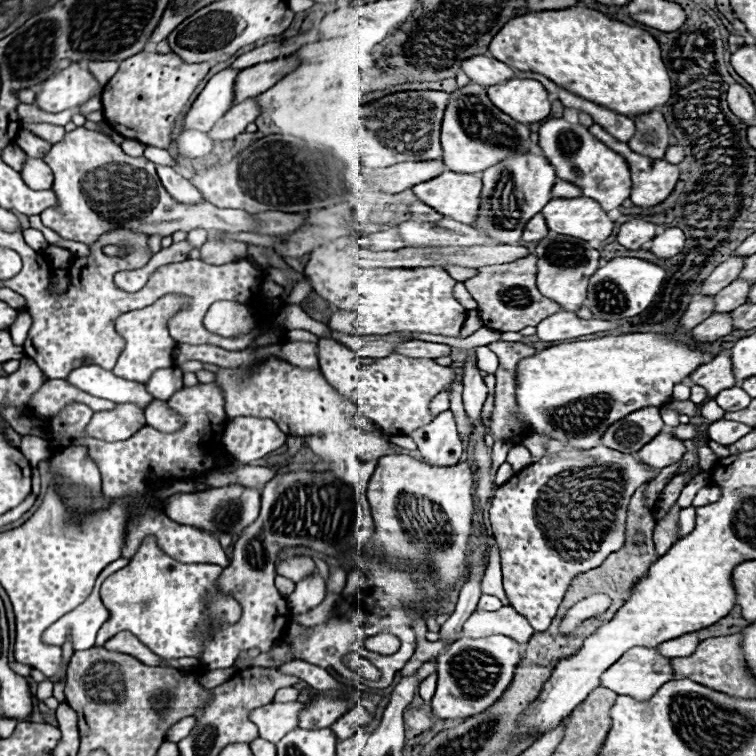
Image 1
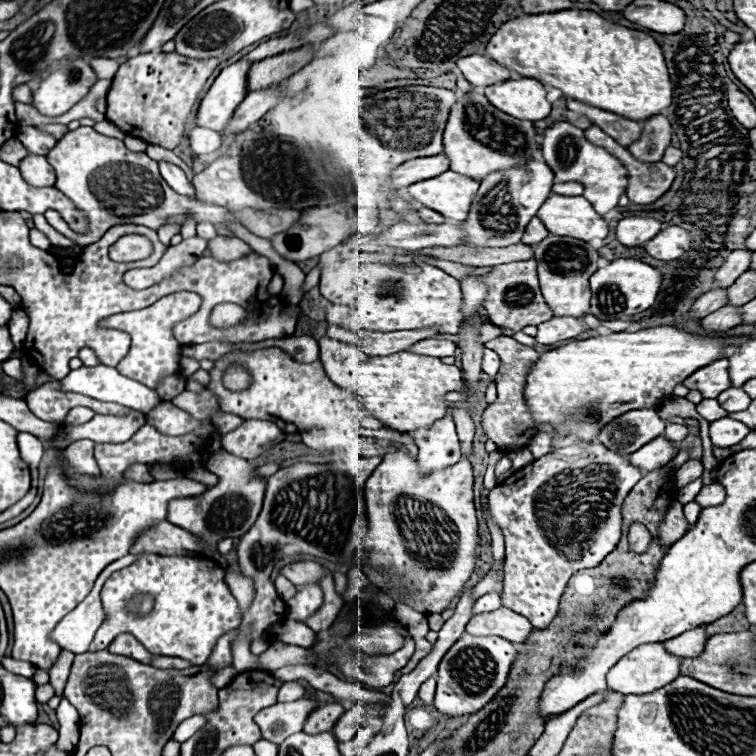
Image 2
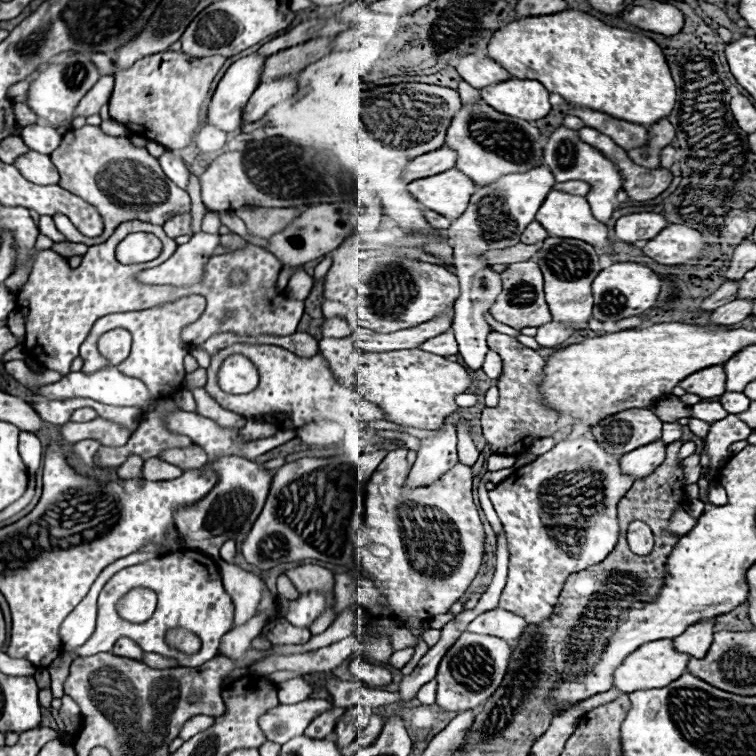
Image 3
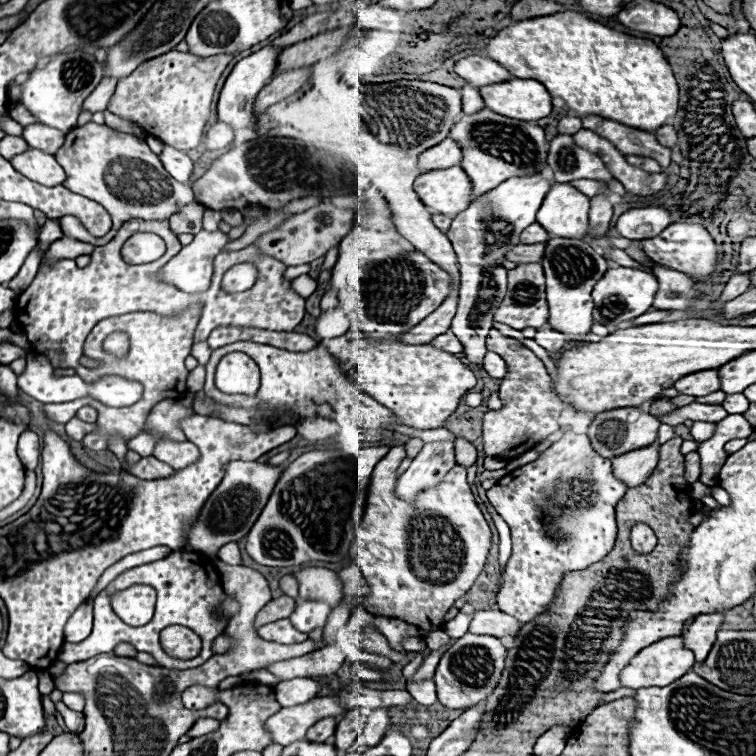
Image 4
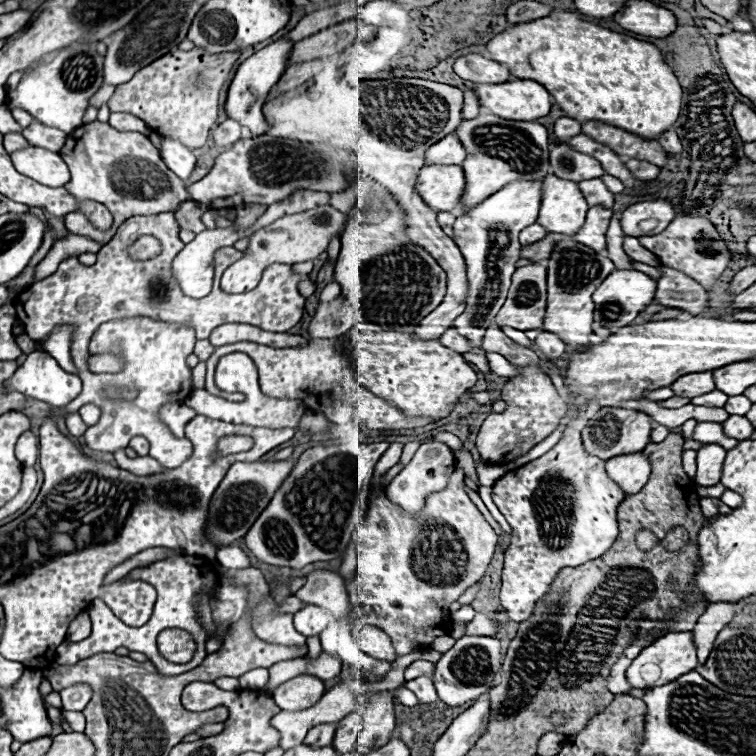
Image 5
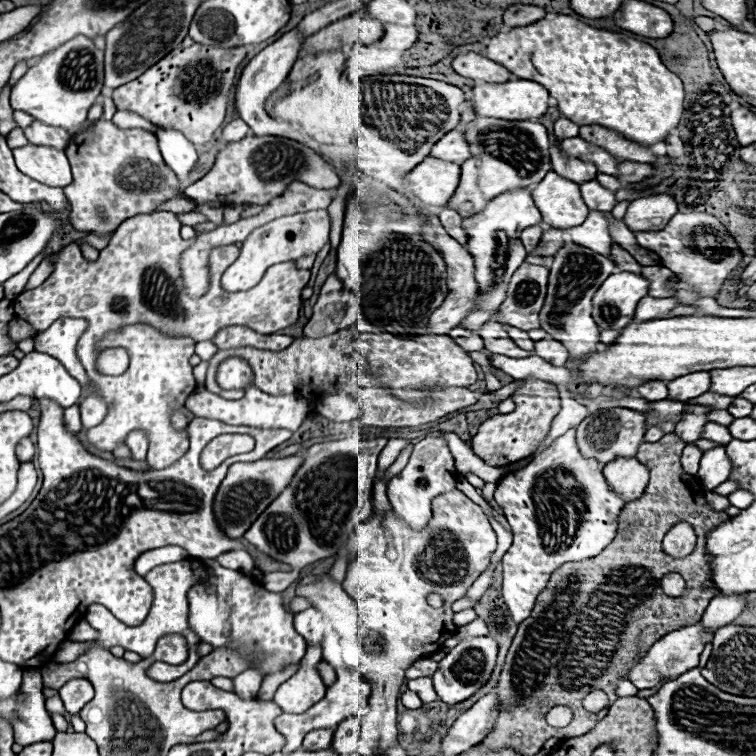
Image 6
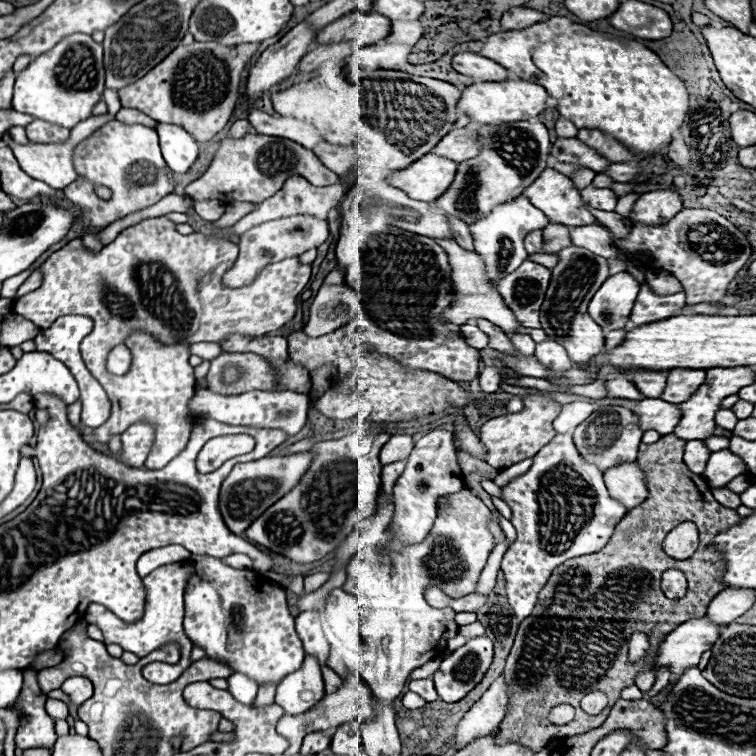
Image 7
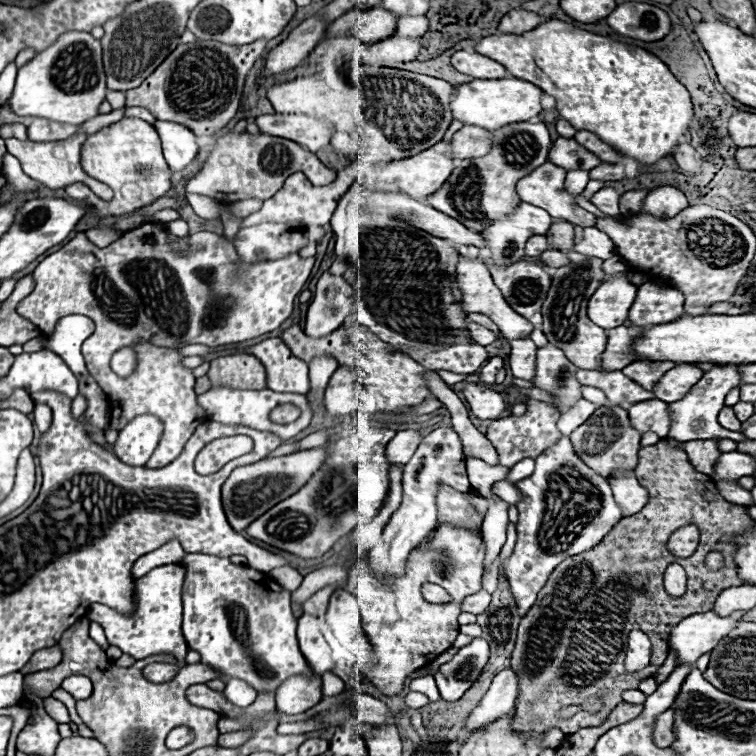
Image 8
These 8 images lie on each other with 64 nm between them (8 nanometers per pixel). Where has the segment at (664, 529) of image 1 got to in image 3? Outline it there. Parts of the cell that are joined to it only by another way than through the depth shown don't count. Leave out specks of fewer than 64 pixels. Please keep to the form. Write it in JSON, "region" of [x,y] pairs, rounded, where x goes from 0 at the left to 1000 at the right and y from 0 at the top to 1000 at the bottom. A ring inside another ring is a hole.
{"region":[[[897,673],[885,687],[884,701],[894,708],[902,709],[910,705],[922,688],[917,688],[903,673]]]}

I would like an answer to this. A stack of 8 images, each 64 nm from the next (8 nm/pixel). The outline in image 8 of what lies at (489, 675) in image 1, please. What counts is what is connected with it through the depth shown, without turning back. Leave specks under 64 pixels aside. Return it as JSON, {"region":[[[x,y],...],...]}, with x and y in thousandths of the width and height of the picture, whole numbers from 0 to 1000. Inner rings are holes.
{"region":[[[627,844],[622,852],[608,857],[598,873],[582,881],[582,886],[574,892],[577,907],[582,913],[582,921],[590,929],[608,926],[614,915],[627,905],[646,876],[648,854],[640,844]]]}

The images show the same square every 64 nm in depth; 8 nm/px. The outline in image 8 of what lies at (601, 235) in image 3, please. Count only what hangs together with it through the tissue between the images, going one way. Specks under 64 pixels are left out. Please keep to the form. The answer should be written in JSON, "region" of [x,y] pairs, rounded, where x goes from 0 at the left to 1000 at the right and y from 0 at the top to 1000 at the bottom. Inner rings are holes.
{"region":[[[722,214],[704,230],[693,233],[685,241],[683,251],[688,265],[720,275],[730,288],[751,291],[770,302],[786,299],[788,286],[762,270],[762,259],[749,254],[746,238],[749,238],[749,225]]]}

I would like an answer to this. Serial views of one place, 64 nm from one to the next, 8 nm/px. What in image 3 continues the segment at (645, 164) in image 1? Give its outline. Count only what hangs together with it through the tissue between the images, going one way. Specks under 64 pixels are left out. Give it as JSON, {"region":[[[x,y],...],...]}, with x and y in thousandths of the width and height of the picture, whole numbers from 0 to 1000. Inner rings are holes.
{"region":[[[770,169],[765,177],[775,190],[796,198],[799,206],[804,206],[804,212],[810,212],[820,222],[820,228],[825,233],[825,251],[836,265],[844,265],[844,267],[862,265],[886,246],[889,228],[884,222],[876,222],[876,220],[852,222],[844,217],[836,217],[836,212],[831,212],[831,204],[825,201],[825,196],[810,190],[810,185],[804,185],[804,180],[799,180],[783,169]]]}

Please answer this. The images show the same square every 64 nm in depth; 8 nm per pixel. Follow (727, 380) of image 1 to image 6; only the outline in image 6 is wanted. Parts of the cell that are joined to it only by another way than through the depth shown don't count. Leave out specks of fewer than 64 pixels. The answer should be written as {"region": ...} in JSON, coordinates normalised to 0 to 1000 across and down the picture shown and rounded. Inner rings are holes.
{"region":[[[915,492],[907,497],[897,497],[892,503],[886,503],[884,519],[886,519],[886,529],[899,529],[899,532],[910,532],[931,519],[937,519],[937,492]]]}

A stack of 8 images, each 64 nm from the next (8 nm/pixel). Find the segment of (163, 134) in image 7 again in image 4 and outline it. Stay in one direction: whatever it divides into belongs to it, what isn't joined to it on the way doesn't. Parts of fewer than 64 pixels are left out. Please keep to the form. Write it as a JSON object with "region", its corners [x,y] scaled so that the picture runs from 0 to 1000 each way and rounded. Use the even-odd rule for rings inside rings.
{"region":[[[217,193],[214,204],[212,204],[212,212],[217,217],[217,222],[222,225],[222,230],[230,235],[230,238],[238,238],[241,243],[246,243],[251,238],[251,230],[254,230],[254,212],[233,198],[233,196],[225,196],[225,193]]]}

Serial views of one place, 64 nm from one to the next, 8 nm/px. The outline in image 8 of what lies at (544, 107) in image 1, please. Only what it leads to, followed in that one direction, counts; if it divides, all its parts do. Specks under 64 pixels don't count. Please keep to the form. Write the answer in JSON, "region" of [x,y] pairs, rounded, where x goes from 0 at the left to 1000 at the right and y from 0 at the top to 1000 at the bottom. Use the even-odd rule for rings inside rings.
{"region":[[[664,103],[664,106],[624,106],[619,111],[603,114],[603,124],[598,130],[598,151],[601,159],[611,159],[614,164],[627,164],[643,172],[656,172],[661,167],[677,161],[696,161],[714,151],[714,130],[717,119],[688,103]]]}

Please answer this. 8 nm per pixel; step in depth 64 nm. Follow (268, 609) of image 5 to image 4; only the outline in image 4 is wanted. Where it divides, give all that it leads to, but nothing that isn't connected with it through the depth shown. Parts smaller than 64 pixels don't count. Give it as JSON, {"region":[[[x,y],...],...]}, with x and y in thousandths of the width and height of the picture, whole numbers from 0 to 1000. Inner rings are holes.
{"region":[[[373,817],[373,820],[365,820],[365,823],[349,825],[341,833],[341,839],[344,839],[344,844],[349,844],[354,849],[376,849],[376,852],[407,847],[407,839],[392,836],[392,831],[386,831],[386,825],[384,825],[381,817]]]}

